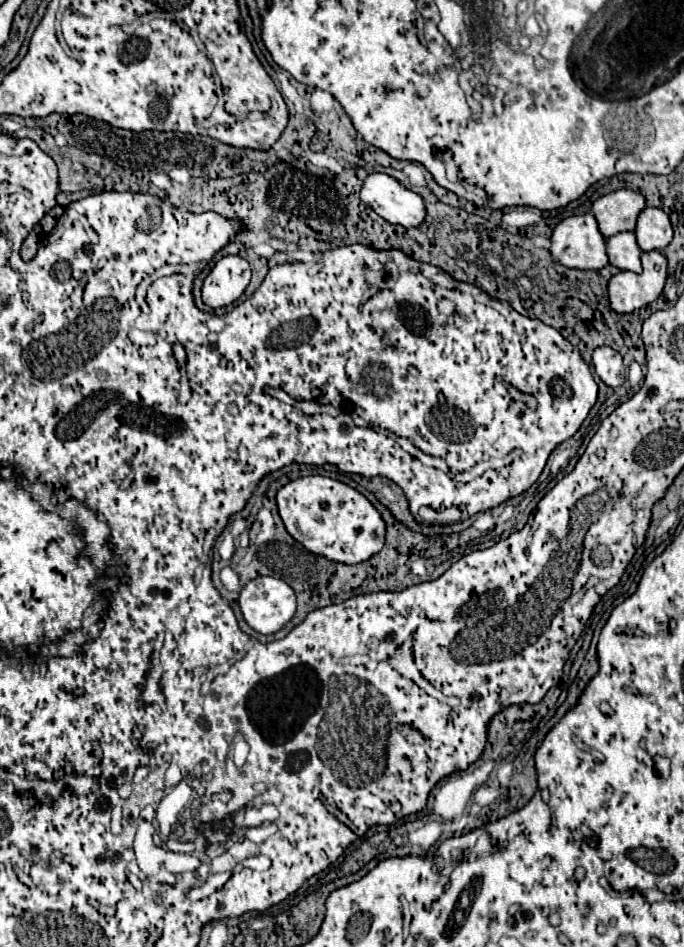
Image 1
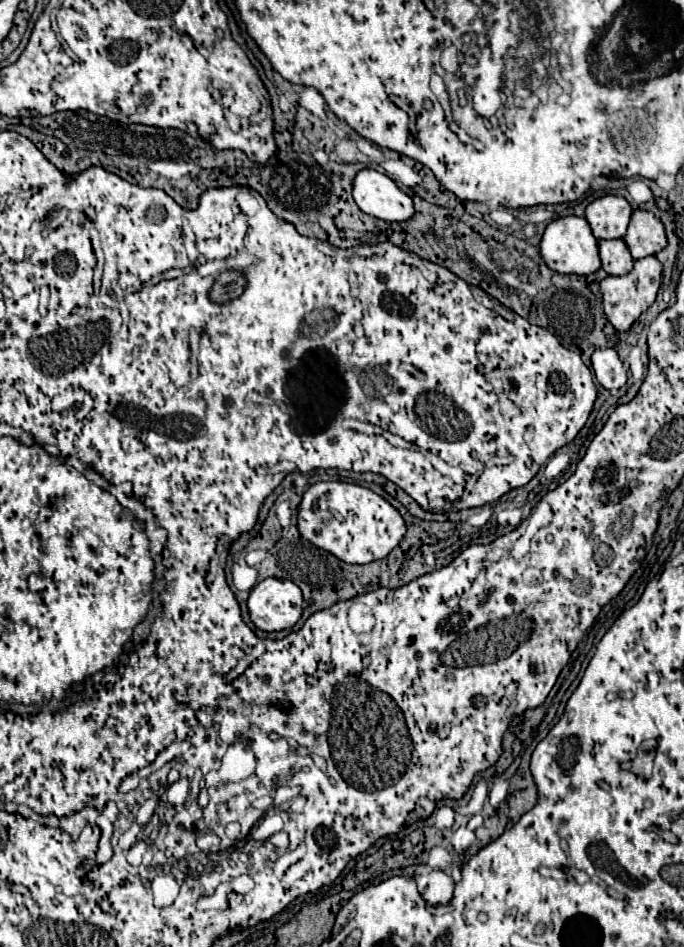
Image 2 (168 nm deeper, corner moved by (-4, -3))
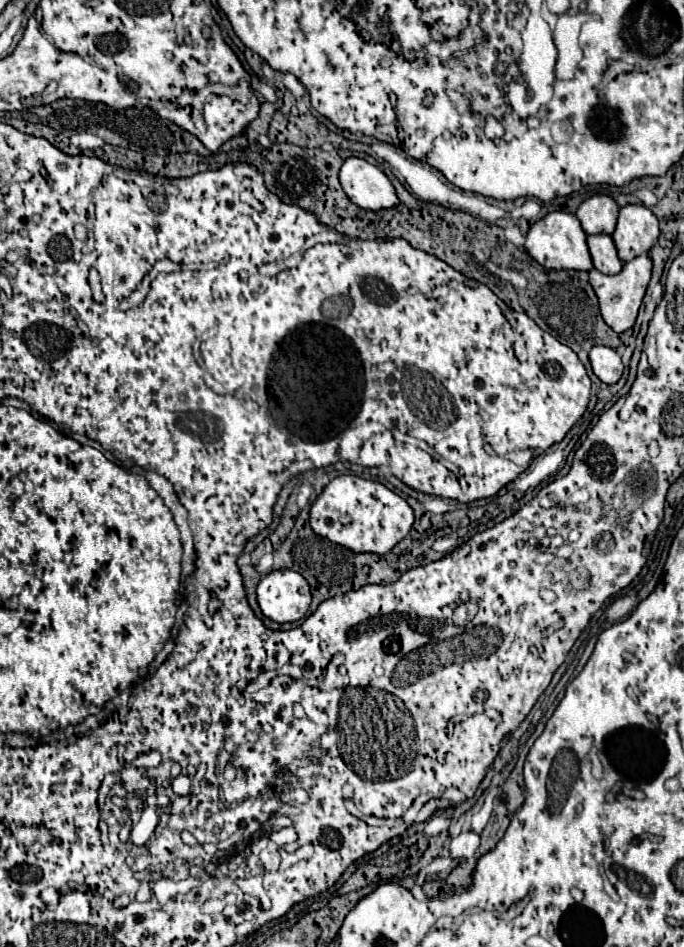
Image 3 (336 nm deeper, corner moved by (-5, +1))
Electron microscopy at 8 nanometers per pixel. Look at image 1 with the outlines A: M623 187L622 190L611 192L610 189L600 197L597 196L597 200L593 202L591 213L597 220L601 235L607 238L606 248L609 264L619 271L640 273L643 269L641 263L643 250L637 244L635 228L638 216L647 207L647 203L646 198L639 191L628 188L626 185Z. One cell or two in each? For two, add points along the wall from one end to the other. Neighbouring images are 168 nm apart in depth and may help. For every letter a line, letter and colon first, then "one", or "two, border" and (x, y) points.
A: two, border (634, 231), (619, 231), (607, 238)

